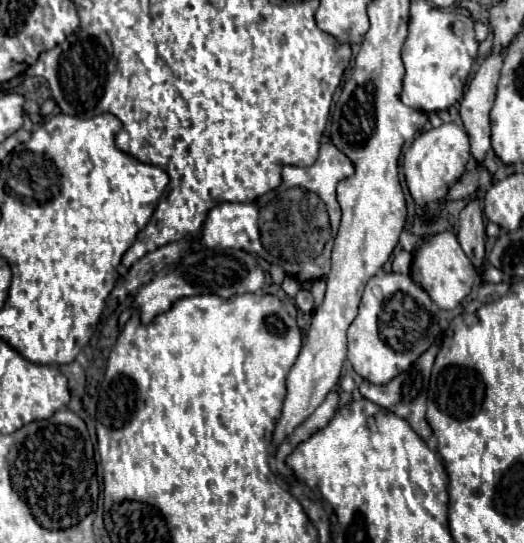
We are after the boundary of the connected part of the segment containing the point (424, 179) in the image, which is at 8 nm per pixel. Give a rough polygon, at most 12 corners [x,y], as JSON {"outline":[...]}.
{"outline":[[453,122],[415,138],[403,174],[419,214],[465,172],[469,136]]}

